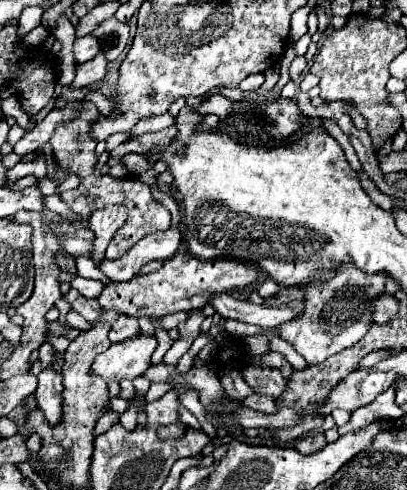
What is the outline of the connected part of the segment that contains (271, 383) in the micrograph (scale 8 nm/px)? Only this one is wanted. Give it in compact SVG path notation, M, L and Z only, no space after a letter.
M250 365L243 369L243 378L262 395L280 397L280 393L286 389L286 379L280 375L278 369Z

